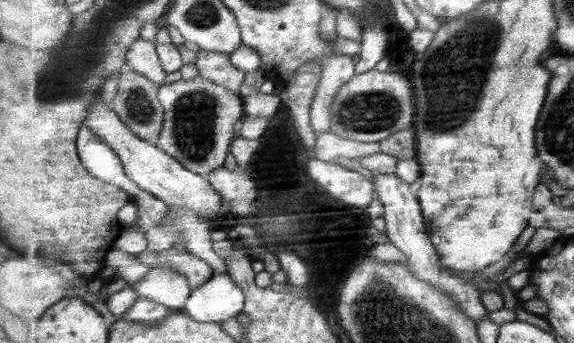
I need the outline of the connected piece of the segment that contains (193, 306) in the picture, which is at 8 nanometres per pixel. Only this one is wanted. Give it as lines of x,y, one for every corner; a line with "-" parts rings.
232,273
213,274
203,285
193,288
184,311
200,322
222,323
244,313
247,294

